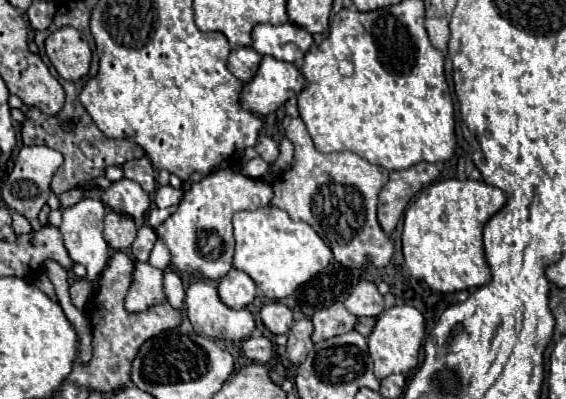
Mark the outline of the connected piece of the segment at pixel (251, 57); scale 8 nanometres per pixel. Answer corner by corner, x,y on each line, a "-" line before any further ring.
245,46
245,48
231,50
229,60
227,60
227,68
233,76
237,76
241,82
247,84
255,76
259,62
261,62
261,54
255,52
251,46

